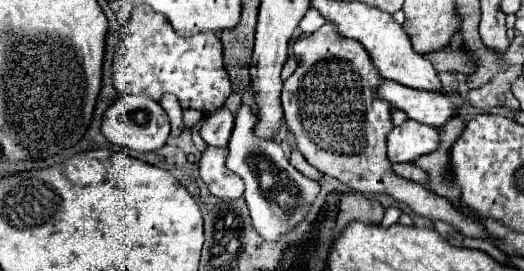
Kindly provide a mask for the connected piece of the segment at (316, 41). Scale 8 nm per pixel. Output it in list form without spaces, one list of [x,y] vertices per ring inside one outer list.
[[[326,23],[310,37],[298,39],[294,43],[294,55],[298,55],[298,69],[282,87],[284,119],[296,135],[298,149],[312,167],[324,175],[336,177],[354,191],[374,195],[388,193],[392,199],[406,203],[420,217],[446,221],[466,237],[480,237],[496,245],[496,239],[488,235],[478,219],[458,211],[448,199],[424,189],[420,183],[392,171],[392,163],[386,157],[386,137],[394,129],[392,105],[380,101],[376,85],[384,79],[360,41],[340,37],[336,25]]]

